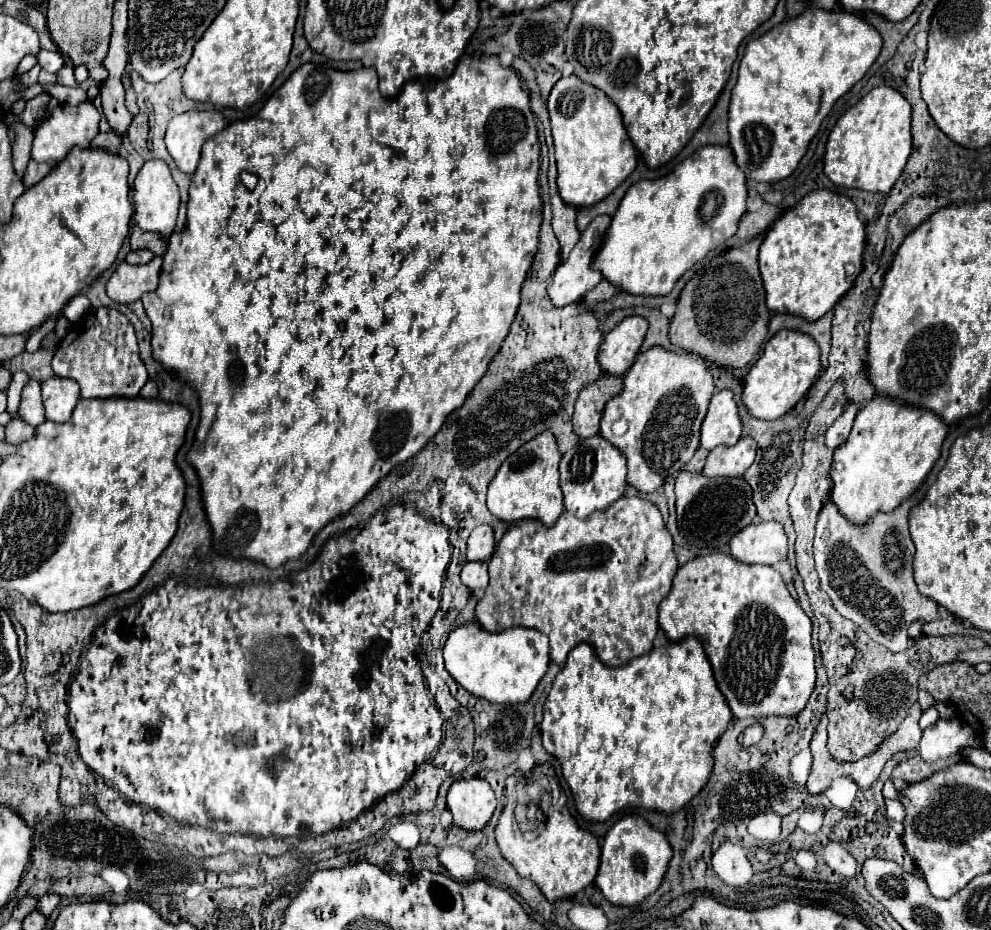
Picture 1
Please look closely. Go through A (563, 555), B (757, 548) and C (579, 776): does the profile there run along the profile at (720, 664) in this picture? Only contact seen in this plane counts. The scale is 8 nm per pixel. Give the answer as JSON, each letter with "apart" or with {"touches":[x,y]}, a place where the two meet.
{"A":{"touches":[664,598]},"B":{"touches":[749,563]},"C":{"touches":[711,668]}}

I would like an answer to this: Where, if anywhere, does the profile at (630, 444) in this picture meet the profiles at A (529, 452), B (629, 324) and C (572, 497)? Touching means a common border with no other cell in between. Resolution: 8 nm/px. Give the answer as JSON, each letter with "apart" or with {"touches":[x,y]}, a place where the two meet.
{"A":"apart","B":{"touches":[631,365]},"C":{"touches":[620,453]}}

